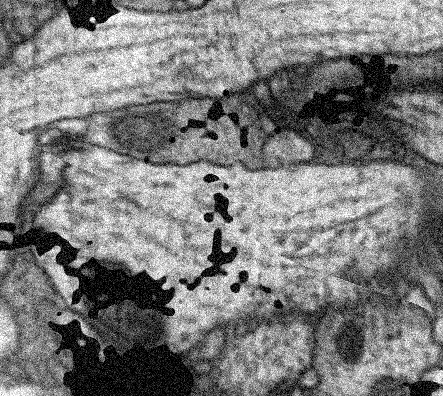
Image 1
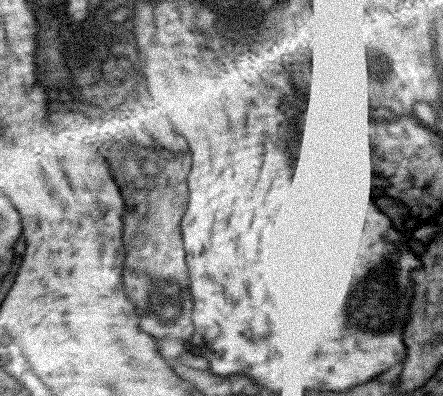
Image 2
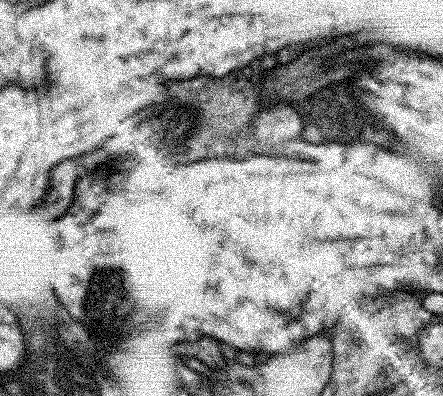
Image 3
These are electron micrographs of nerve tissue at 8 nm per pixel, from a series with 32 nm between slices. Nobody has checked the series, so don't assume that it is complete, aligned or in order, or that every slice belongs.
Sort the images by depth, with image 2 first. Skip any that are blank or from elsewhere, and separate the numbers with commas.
2, 1, 3

